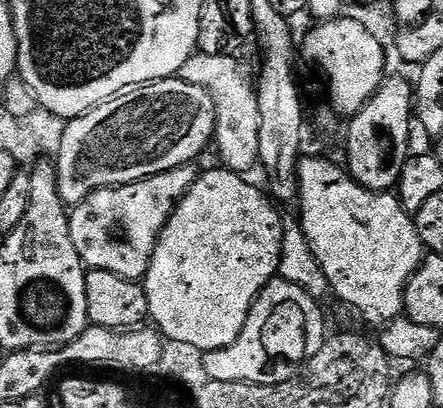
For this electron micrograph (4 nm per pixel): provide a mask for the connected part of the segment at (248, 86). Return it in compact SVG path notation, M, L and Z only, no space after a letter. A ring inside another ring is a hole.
M196 51L177 70L178 79L193 86L201 86L213 98L215 107L214 147L219 147L222 167L231 172L247 174L251 167L259 164L257 150L257 126L261 126L261 114L257 111L259 93L256 85L243 73L235 56L205 54Z

